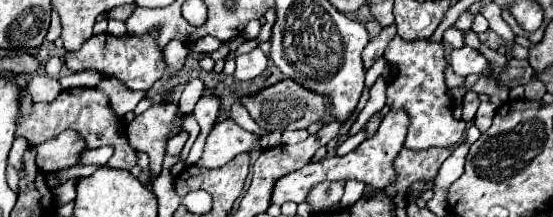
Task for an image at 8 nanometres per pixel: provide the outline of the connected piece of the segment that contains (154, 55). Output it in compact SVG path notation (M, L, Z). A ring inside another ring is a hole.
M155 31L149 35L135 37L135 35L125 35L125 37L115 37L111 33L103 35L93 35L89 37L79 51L65 53L65 63L71 71L85 71L85 69L95 69L99 73L105 73L109 77L117 77L123 83L127 83L129 89L139 89L147 91L165 71L165 61L163 61L163 51L155 45Z

